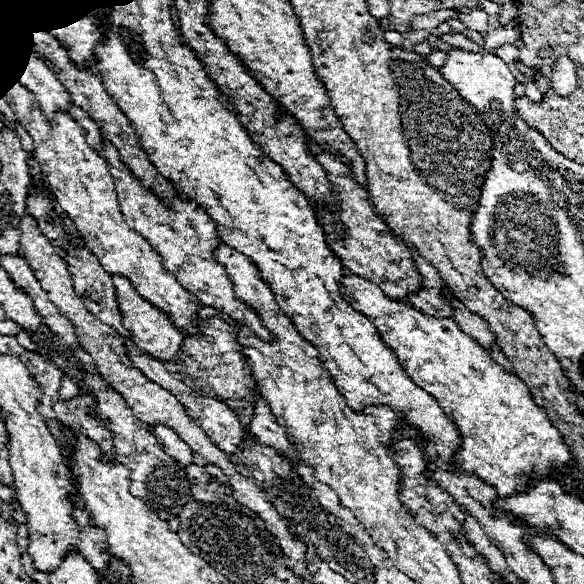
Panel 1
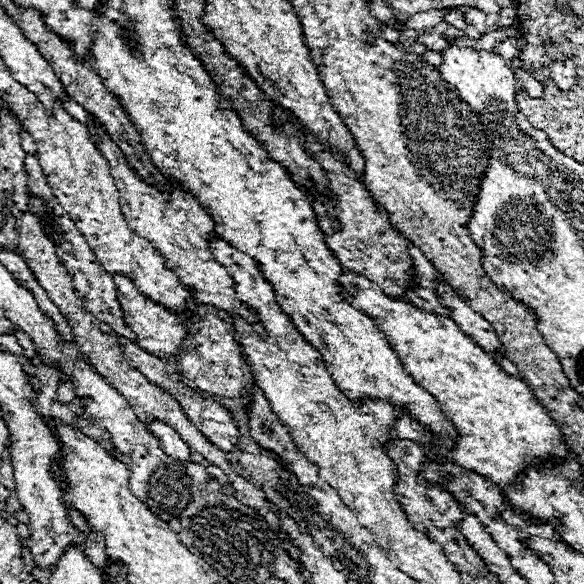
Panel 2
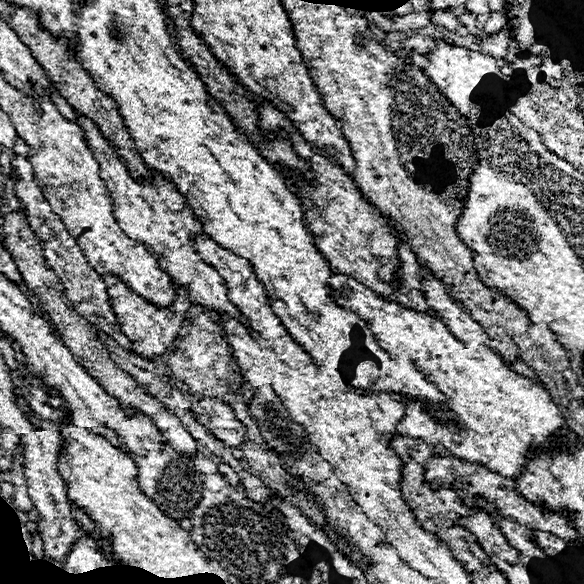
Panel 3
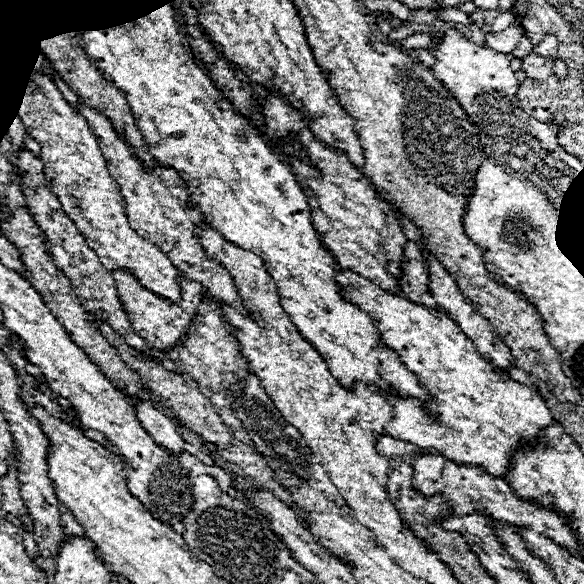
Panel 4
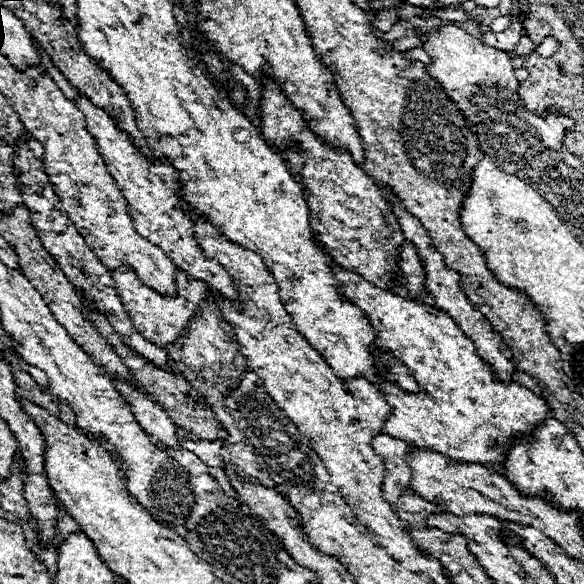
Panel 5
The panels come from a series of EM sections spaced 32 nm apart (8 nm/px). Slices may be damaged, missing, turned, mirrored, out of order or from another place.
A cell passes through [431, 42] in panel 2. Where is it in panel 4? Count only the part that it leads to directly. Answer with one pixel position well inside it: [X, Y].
[423, 41]

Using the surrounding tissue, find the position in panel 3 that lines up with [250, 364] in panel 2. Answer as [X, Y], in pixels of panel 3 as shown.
[241, 367]

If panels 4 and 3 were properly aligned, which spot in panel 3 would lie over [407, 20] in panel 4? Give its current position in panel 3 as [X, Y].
[398, 23]

